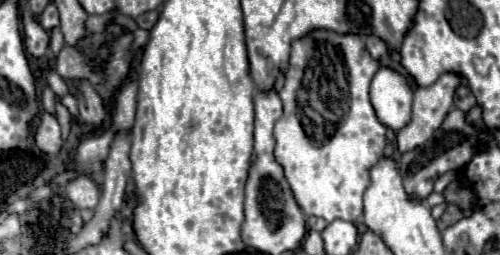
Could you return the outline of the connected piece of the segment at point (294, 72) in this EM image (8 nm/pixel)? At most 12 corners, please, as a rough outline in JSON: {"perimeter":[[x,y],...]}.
{"perimeter":[[362,36],[292,42],[274,156],[306,216],[354,222],[386,128]]}

